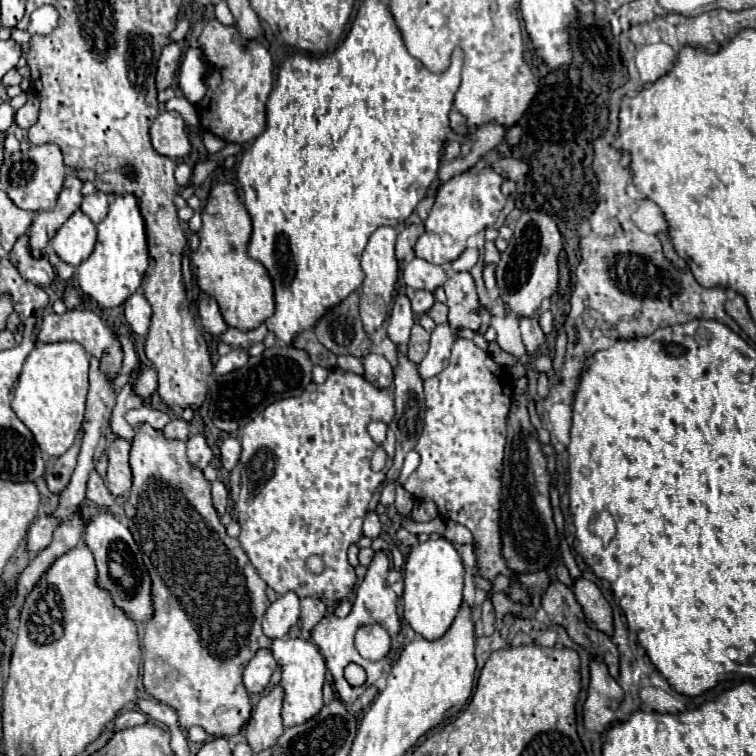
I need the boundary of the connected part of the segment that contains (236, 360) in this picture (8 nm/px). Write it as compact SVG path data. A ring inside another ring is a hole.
M234 348L230 354L218 358L214 370L216 370L216 374L228 374L228 372L242 368L246 362L248 362L248 352L242 348Z

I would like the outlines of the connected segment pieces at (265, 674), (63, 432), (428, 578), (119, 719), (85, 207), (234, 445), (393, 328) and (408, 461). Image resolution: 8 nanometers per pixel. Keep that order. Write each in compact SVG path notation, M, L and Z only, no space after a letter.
M258 650L256 656L244 668L244 688L248 694L258 694L268 684L276 662L268 650Z
M78 342L36 344L28 354L18 386L14 390L12 410L30 428L36 444L48 456L62 456L76 440L84 416L88 392L88 354Z
M432 536L428 542L420 542L410 550L404 568L404 618L410 628L426 640L440 638L454 622L462 604L464 564L452 542L440 536Z
M126 710L122 712L120 716L116 716L114 720L114 730L124 730L124 728L130 728L130 726L138 726L138 724L146 724L150 718L140 712L140 710Z
M96 190L88 196L84 196L84 200L82 200L82 212L86 216L90 216L90 220L94 224L102 222L102 218L106 218L108 210L110 210L110 196L106 192Z
M228 436L220 446L222 466L230 472L238 464L238 458L240 458L240 440L234 436Z
M398 294L388 320L388 338L396 346L406 346L412 326L414 326L414 312L410 310L410 300L404 294Z
M414 450L410 451L405 457L403 468L398 478L398 484L403 485L404 482L408 479L408 476L410 476L410 474L414 472L414 470L416 470L419 463L420 463L419 454Z

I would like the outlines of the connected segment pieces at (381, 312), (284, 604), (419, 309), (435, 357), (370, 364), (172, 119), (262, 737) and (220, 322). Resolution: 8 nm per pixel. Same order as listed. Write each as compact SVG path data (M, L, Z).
M382 226L378 228L370 240L368 240L368 246L362 254L362 270L366 274L364 278L364 284L360 288L360 316L362 316L362 322L364 322L364 330L368 334L376 332L382 322L386 320L388 312L390 312L390 306L394 302L394 286L398 282L398 258L396 258L396 228L390 228L390 226Z
M290 592L290 594L282 594L276 602L270 604L262 622L262 630L270 640L284 638L290 632L290 628L298 622L298 616L300 616L298 602L300 602L298 596Z
M416 290L412 294L412 310L416 314L426 314L432 306L434 306L434 294L428 292L428 290Z
M448 324L436 326L436 330L432 332L432 338L430 338L430 350L424 356L424 360L418 364L418 374L422 380L428 380L428 378L440 374L448 366L450 346L454 344L454 340L456 340L456 332L450 330Z
M368 354L362 358L364 364L364 378L374 384L376 388L390 388L394 382L394 370L384 356Z
M162 112L156 116L150 128L152 146L158 154L178 160L190 152L190 140L186 134L186 124L178 112Z
M276 686L268 696L262 696L256 708L252 710L252 718L246 724L246 740L254 754L272 748L284 726L280 720L282 708L282 688Z
M204 296L198 304L198 314L200 314L200 324L204 328L204 332L216 336L216 334L222 334L224 330L228 330L220 310L218 310L218 304L212 296Z

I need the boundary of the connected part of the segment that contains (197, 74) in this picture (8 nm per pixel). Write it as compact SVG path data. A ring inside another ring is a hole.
M198 48L186 50L184 60L180 64L180 72L178 72L178 86L192 104L200 102L206 94L204 72L206 72L206 66L202 62L200 50Z

